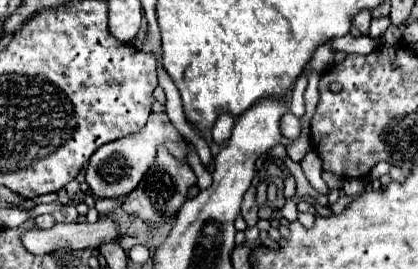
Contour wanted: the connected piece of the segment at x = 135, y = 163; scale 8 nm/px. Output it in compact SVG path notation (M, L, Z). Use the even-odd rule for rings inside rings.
M166 111L152 113L148 117L148 123L138 133L126 135L126 137L120 137L118 141L110 141L110 143L102 145L102 149L98 149L90 157L90 163L86 169L86 183L90 185L90 191L100 199L102 197L126 197L128 193L134 191L134 187L138 187L142 177L154 165L156 151L160 145L166 147L178 161L188 159L188 143L176 131L176 127L170 123Z

